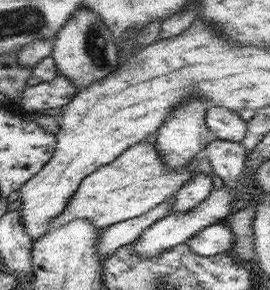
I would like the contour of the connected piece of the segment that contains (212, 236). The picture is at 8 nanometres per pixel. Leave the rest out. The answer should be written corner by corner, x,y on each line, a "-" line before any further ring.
214,222
190,237
186,243
196,254
208,257
229,253
234,242
235,238
231,228

